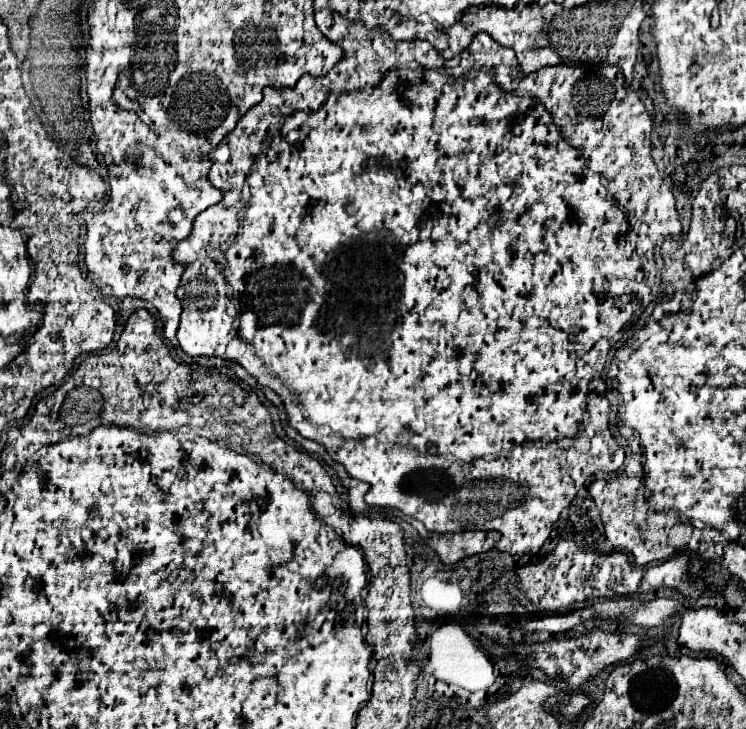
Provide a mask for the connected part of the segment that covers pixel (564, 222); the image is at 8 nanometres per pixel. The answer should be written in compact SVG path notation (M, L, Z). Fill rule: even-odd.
M353 22L353 26L349 26L349 34L347 34L347 30L345 30L345 34L333 34L333 32L325 32L325 34L333 44L339 44L343 48L343 58L329 70L329 74L323 78L303 78L293 88L273 88L273 86L263 88L263 102L253 106L249 110L249 114L245 114L245 118L241 118L237 128L231 134L227 134L221 142L223 146L229 148L227 162L221 162L219 158L211 158L213 166L209 172L209 182L213 182L213 186L219 188L221 192L231 192L231 194L223 194L219 204L215 204L209 210L205 210L203 214L199 214L193 222L193 232L185 240L181 240L173 252L175 262L185 266L181 284L177 288L177 298L181 300L181 306L183 306L181 324L177 330L179 344L189 356L207 356L207 358L217 356L223 360L237 362L261 386L269 386L283 400L291 428L295 428L303 438L309 438L309 440L323 444L327 454L333 460L337 460L339 464L343 464L353 478L359 478L359 480L365 480L371 484L369 492L365 494L367 504L383 506L383 508L397 508L403 514L421 520L427 526L427 530L439 532L439 534L441 532L463 532L467 528L469 530L497 530L497 532L501 532L501 540L497 542L497 550L507 552L507 554L537 554L541 550L541 546L545 544L545 540L549 538L551 528L557 522L559 514L571 504L571 500L575 498L579 488L587 482L587 478L609 476L609 474L617 472L625 461L624 450L617 446L617 442L609 432L608 416L611 410L609 401L604 397L604 392L598 394L597 390L593 389L593 385L602 384L603 364L605 364L605 358L613 346L615 334L621 332L629 324L633 324L635 316L643 308L643 300L651 298L651 294L657 292L655 288L661 282L658 269L661 265L659 261L662 261L660 257L662 243L667 238L675 238L681 234L681 222L679 222L679 216L675 210L675 198L673 198L669 186L663 182L655 162L651 160L649 134L651 134L653 122L651 122L643 102L639 100L637 92L633 92L631 88L629 90L625 88L623 74L619 72L617 66L605 66L599 70L599 74L595 74L595 72L585 72L583 68L559 64L559 66L541 68L541 70L533 72L531 76L527 76L527 74L519 72L521 68L519 68L519 62L515 58L515 52L511 48L501 46L499 42L493 42L493 38L489 38L489 34L485 34L485 32L477 34L473 38L471 46L451 60L441 58L441 54L437 54L437 50L429 42L423 42L423 40L395 42L389 38L387 32L383 32L379 28L369 30L369 28L365 28L363 22ZM651 190L653 190L653 200L655 200L655 218L649 214L649 210L647 212L639 210L641 208L641 194L645 194L645 200L649 200ZM219 274L223 274L225 278L221 280Z

